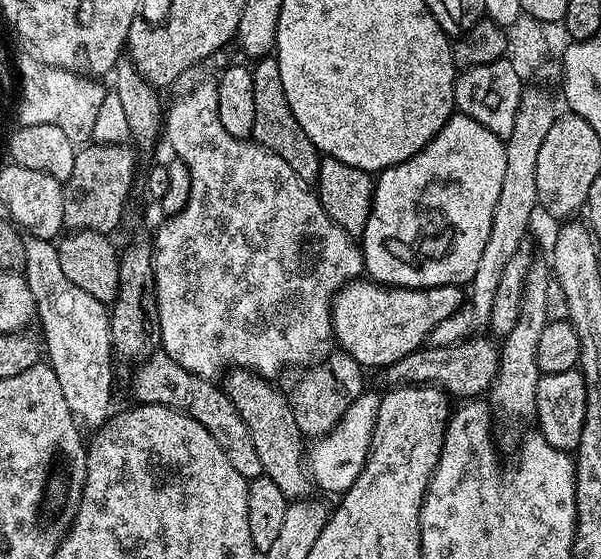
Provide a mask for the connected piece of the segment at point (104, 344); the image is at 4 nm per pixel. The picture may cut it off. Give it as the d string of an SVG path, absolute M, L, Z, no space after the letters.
M25 238L25 264L23 273L27 280L27 288L31 288L36 321L38 323L41 321L42 333L40 332L40 335L43 337L43 350L47 355L47 364L55 372L55 377L59 379L59 388L63 388L63 400L67 400L67 408L71 408L73 417L77 419L82 427L93 426L92 428L100 428L111 417L109 405L113 402L113 362L115 363L115 353L113 351L112 334L109 331L110 307L106 303L95 300L95 296L90 296L88 292L83 292L83 288L75 288L75 284L71 284L71 280L67 280L67 275L63 273L63 268L59 264L59 252L56 245L48 238Z

